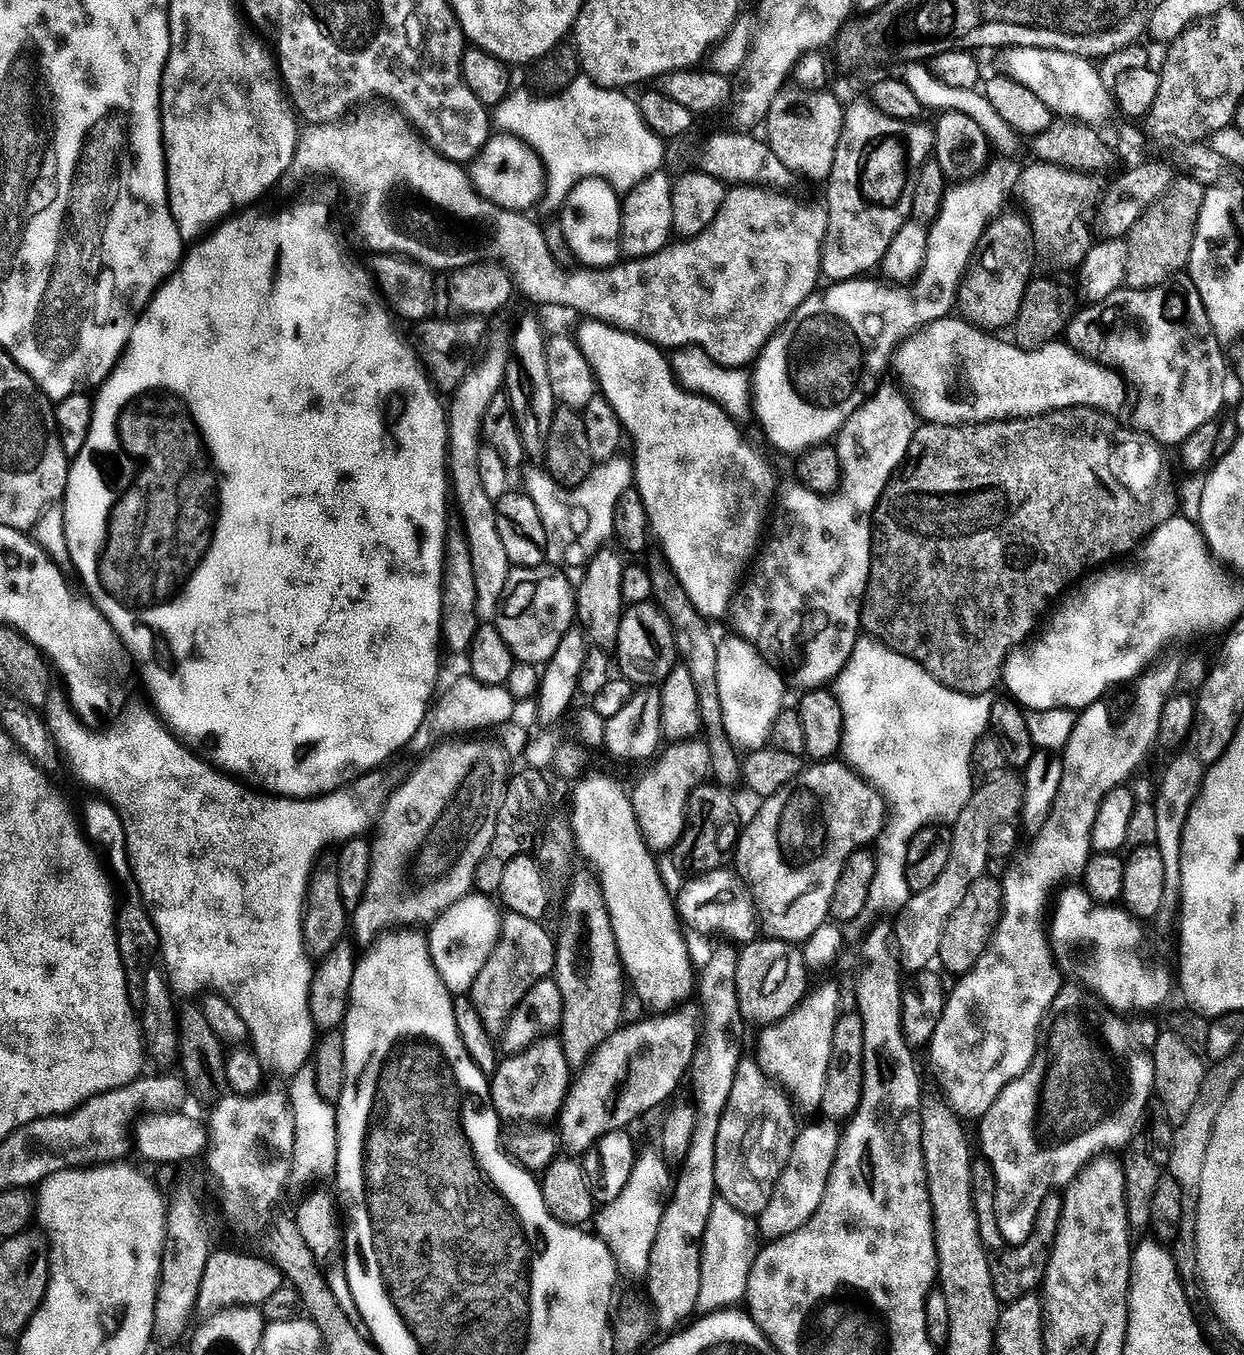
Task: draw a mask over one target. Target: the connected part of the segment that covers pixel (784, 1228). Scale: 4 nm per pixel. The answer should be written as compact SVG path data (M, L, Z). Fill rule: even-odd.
M816 1122L807 1129L806 1127L801 1129L796 1143L800 1145L802 1153L800 1172L784 1172L774 1188L774 1191L784 1199L784 1202L772 1202L766 1213L765 1220L767 1219L766 1224L771 1239L780 1239L808 1224L825 1198L829 1178L832 1176L833 1166L836 1164L836 1156L824 1156L824 1148L838 1148L838 1138L833 1123ZM820 1132L828 1132L828 1136L820 1136ZM820 1156L824 1156L824 1160L820 1160ZM816 1160L820 1160L820 1164L816 1164Z

